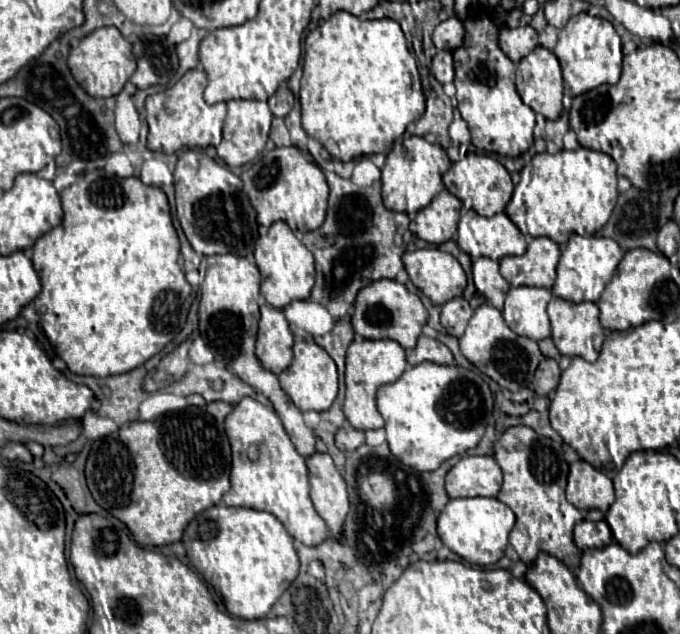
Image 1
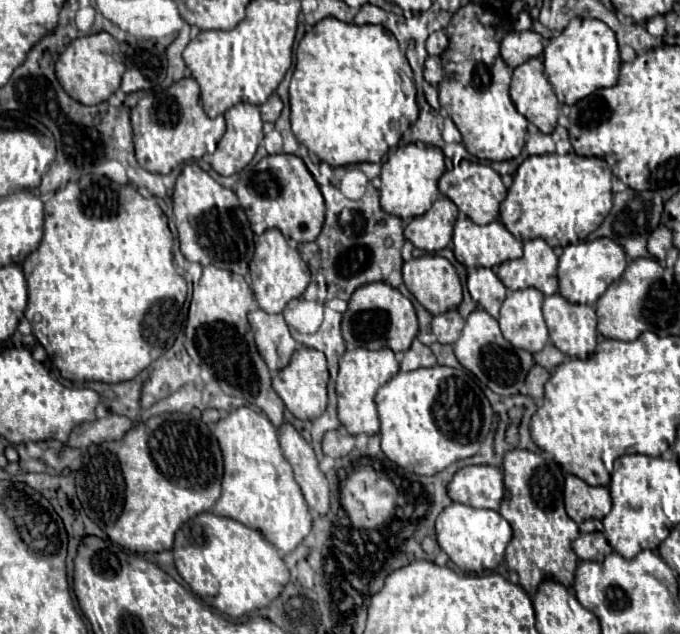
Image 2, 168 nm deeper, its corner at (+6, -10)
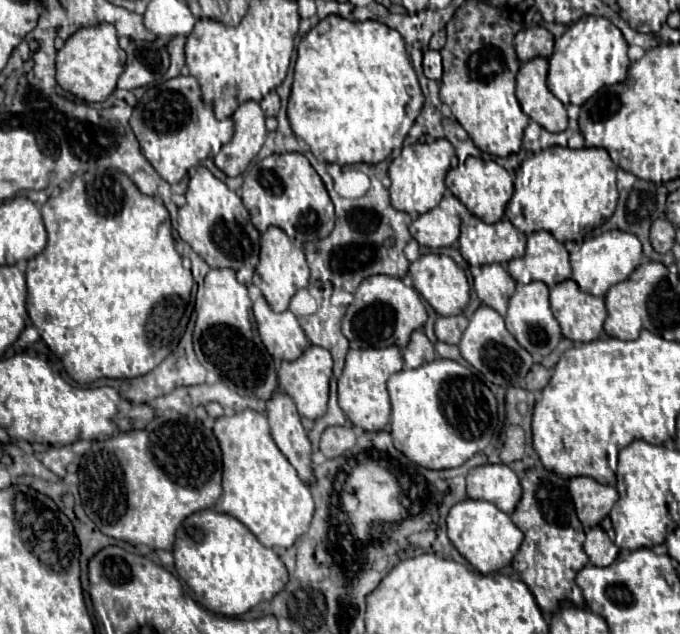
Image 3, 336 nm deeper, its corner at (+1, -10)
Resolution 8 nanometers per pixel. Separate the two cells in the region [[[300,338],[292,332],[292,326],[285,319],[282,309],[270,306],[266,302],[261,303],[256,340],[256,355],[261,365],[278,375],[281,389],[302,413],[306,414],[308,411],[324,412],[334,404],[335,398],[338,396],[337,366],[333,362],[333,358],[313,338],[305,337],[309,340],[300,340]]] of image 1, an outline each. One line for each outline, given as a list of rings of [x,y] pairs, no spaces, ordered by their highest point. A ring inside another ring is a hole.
[[[266,302],[261,303],[256,355],[264,368],[279,375],[290,366],[294,358],[294,341],[297,338],[282,309]]]
[[[305,337],[309,340],[300,340],[300,338],[294,341],[292,364],[278,375],[280,386],[292,400],[292,404],[295,404],[302,413],[324,412],[334,404],[338,396],[337,366],[333,358],[313,338]]]

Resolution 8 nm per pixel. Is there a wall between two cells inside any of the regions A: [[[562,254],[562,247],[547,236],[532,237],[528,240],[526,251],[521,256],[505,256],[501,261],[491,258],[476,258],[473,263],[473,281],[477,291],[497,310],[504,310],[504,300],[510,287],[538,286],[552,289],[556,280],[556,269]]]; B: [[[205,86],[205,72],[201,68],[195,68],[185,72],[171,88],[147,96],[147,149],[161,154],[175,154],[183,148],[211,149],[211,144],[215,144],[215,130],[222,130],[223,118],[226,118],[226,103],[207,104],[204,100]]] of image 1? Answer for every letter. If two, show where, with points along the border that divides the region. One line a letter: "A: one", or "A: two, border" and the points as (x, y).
A: two, border (500, 261), (499, 273), (510, 286)
B: one

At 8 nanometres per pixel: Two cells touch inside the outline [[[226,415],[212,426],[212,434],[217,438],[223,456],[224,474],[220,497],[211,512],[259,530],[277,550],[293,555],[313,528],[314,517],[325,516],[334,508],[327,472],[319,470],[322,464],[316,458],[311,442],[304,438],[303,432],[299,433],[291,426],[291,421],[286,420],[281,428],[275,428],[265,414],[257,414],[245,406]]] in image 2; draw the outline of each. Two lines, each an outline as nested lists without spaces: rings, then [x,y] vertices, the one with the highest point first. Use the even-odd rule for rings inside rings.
[[[237,408],[212,426],[224,460],[221,494],[211,512],[259,530],[283,554],[296,549],[313,528],[315,517],[301,493],[289,461],[282,454],[278,428],[265,414]]]
[[[286,422],[278,428],[279,443],[282,454],[292,466],[295,482],[297,482],[305,502],[314,515],[325,516],[334,508],[331,500],[330,480],[327,472],[321,472],[321,462],[316,458],[311,442],[304,438],[303,432],[297,432]]]

